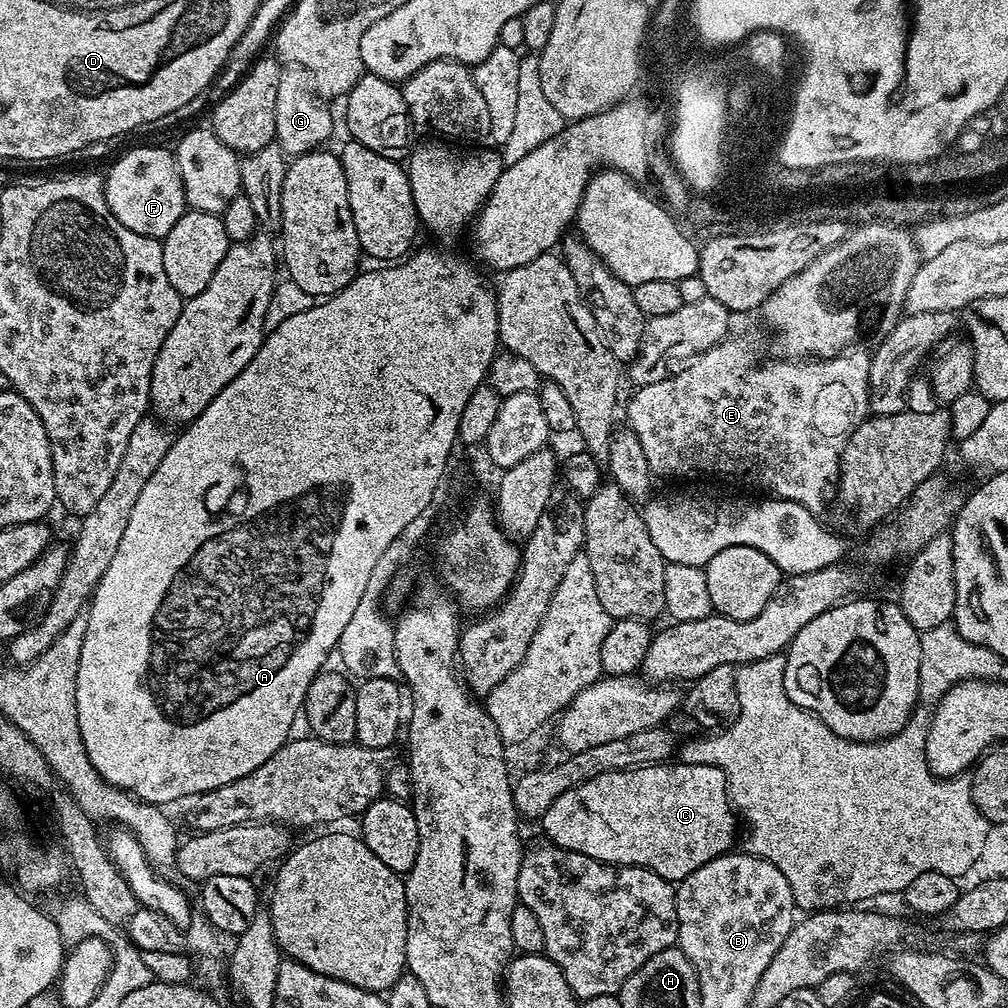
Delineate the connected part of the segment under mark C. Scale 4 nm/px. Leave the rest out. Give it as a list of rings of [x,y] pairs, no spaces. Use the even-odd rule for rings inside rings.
[[[683,762],[648,764],[645,768],[627,768],[621,772],[598,774],[566,794],[554,798],[554,806],[542,818],[543,835],[566,850],[586,854],[603,864],[649,868],[663,880],[684,880],[698,866],[733,851],[738,816],[728,799],[726,774],[718,766]]]

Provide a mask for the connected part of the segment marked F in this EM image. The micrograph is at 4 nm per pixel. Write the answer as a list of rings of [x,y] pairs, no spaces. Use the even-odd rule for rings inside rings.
[[[132,148],[125,156],[120,156],[112,164],[112,169],[104,176],[104,197],[110,206],[110,214],[126,226],[126,230],[134,230],[134,234],[162,238],[170,234],[174,222],[182,218],[186,210],[184,203],[184,187],[180,171],[176,165],[176,157],[164,148]]]

